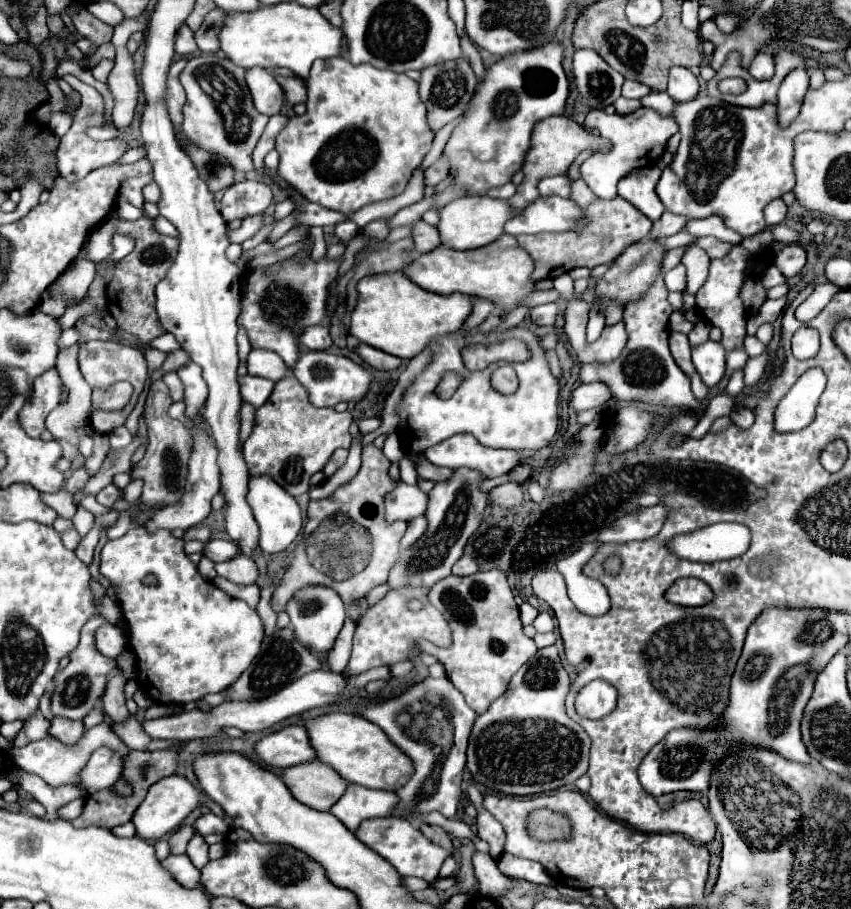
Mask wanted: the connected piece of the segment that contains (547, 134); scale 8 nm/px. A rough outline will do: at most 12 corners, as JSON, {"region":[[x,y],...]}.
{"region":[[567,116],[537,122],[525,180],[507,200],[525,210],[545,176],[565,176],[583,152],[607,152]]}

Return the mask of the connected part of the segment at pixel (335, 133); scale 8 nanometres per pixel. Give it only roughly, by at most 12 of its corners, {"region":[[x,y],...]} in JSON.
{"region":[[313,62],[281,178],[343,214],[401,194],[435,132],[405,74]]}

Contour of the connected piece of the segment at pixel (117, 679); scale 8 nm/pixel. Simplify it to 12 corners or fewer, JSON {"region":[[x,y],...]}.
{"region":[[119,670],[103,696],[105,714],[113,722],[131,716],[123,694],[127,678]]}

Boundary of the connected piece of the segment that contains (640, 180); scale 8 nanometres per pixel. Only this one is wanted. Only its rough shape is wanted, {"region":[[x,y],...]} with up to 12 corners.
{"region":[[659,166],[633,170],[619,182],[619,196],[653,222],[665,210],[653,192]]}

